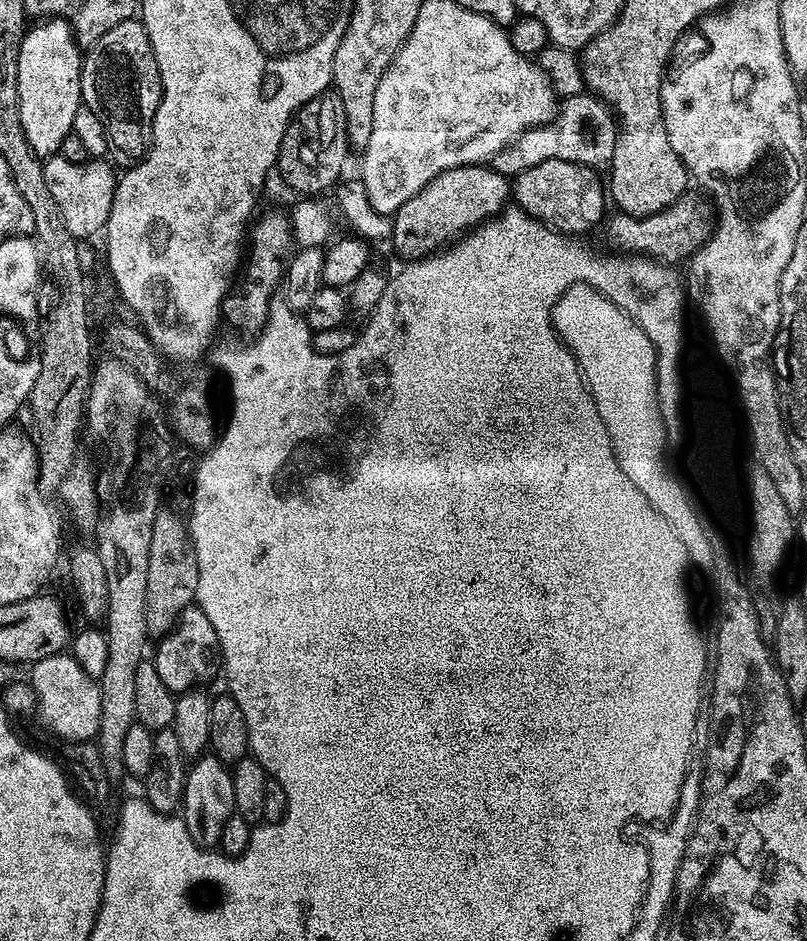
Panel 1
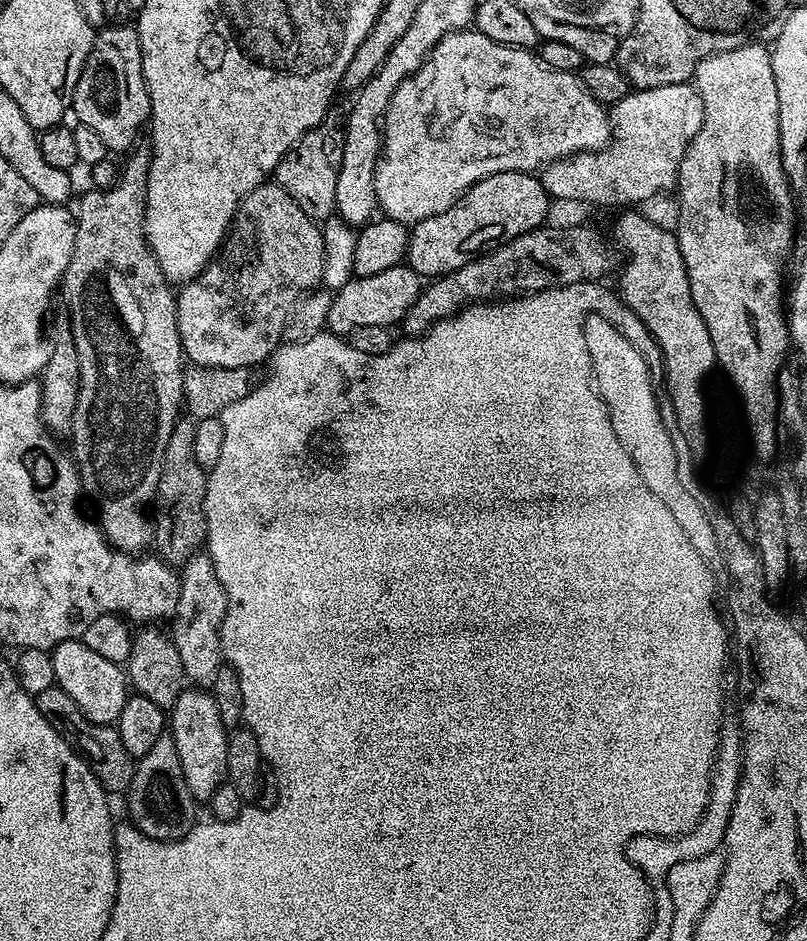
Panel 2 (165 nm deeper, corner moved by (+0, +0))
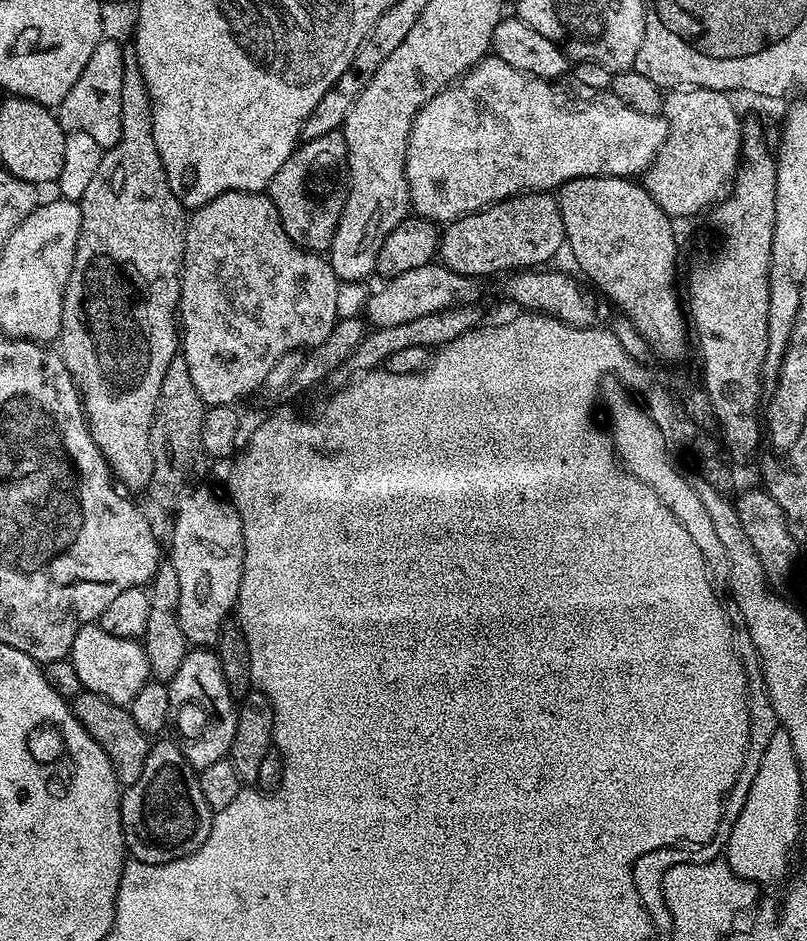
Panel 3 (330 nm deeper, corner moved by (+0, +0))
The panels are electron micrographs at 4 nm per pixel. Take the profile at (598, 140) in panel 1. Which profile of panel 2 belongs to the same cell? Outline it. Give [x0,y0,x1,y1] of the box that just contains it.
[539,83,704,210]

